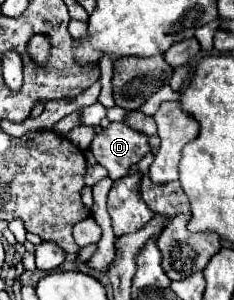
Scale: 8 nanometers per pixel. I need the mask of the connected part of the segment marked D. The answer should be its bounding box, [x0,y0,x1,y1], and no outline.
[91,123,151,181]

